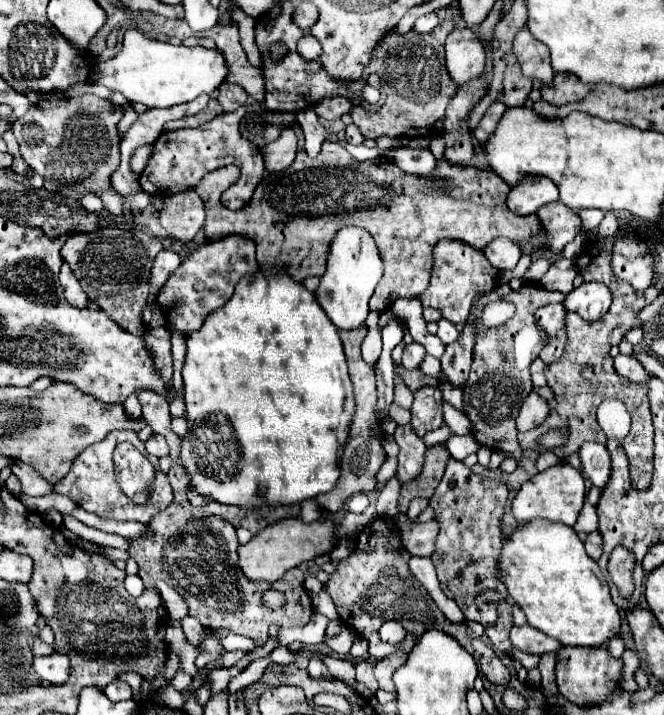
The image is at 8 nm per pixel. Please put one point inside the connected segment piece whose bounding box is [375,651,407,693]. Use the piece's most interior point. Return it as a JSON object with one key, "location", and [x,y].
{"location":[384,669]}

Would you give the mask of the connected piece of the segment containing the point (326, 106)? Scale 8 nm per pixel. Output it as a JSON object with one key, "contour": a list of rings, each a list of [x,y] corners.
{"contour":[[[333,97],[333,99],[325,99],[321,103],[317,103],[313,109],[315,113],[321,117],[321,119],[327,119],[327,121],[337,121],[341,119],[341,115],[345,113],[351,113],[357,105],[351,101],[351,99],[343,99],[343,97]]]}

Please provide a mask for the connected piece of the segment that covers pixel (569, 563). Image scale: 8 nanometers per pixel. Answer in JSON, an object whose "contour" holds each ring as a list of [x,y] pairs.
{"contour":[[[527,521],[509,537],[503,537],[499,553],[499,579],[507,585],[509,597],[527,615],[527,623],[549,637],[555,637],[565,647],[601,647],[619,633],[621,617],[617,605],[611,601],[609,585],[595,575],[597,563],[585,553],[585,547],[573,527],[555,521]]]}

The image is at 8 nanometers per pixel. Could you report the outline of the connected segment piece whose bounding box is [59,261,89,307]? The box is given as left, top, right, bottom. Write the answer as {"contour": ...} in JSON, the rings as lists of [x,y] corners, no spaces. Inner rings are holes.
{"contour":[[[63,261],[61,271],[59,271],[59,281],[61,281],[63,289],[65,289],[65,299],[67,299],[71,305],[75,305],[75,307],[87,307],[87,301],[89,301],[89,299],[87,299],[85,291],[81,289],[79,281],[73,277],[69,265],[65,265],[65,261]]]}

